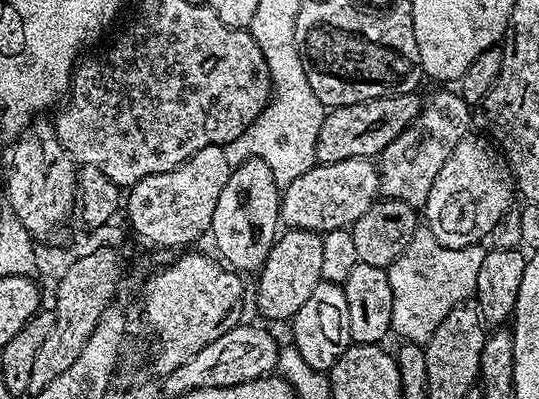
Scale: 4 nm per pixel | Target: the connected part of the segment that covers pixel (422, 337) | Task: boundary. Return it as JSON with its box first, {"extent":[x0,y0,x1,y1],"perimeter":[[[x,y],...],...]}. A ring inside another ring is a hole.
{"extent":[387,227,488,346],"perimeter":[[[421,227],[413,235],[409,247],[401,251],[401,255],[392,264],[387,266],[389,287],[393,289],[393,319],[391,320],[391,333],[403,338],[404,342],[425,346],[427,341],[440,326],[449,311],[466,302],[477,287],[477,275],[481,275],[481,263],[488,250],[482,244],[469,247],[445,247],[437,243],[437,239],[426,227]]]}

